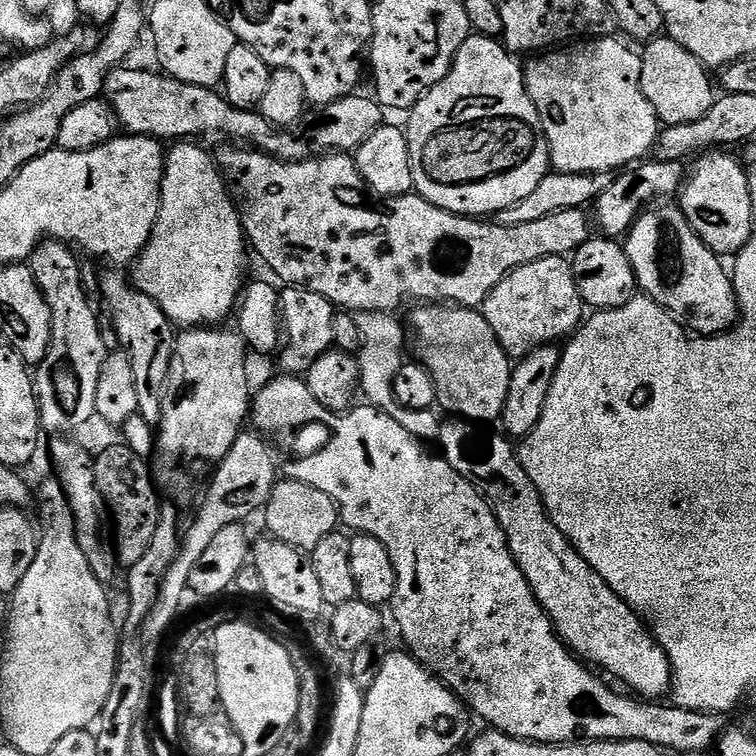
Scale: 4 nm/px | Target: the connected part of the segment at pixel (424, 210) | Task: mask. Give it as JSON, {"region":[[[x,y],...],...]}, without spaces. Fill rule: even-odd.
{"region":[[[225,143],[225,148],[215,149],[214,159],[217,168],[220,169],[224,183],[228,185],[229,193],[234,197],[236,210],[240,214],[240,221],[244,223],[244,234],[251,251],[256,252],[264,259],[264,264],[277,276],[277,281],[285,280],[283,283],[297,288],[309,288],[314,294],[322,294],[337,309],[349,308],[352,314],[358,312],[390,312],[395,313],[396,308],[403,304],[407,306],[419,306],[422,304],[439,304],[451,302],[462,308],[479,309],[484,299],[518,266],[526,266],[530,262],[538,262],[542,258],[551,256],[571,257],[572,253],[593,239],[594,224],[589,213],[583,208],[574,210],[558,210],[554,214],[546,214],[546,218],[537,218],[534,222],[522,222],[522,226],[502,226],[495,222],[489,222],[484,218],[473,218],[470,216],[458,216],[455,212],[447,212],[419,194],[406,196],[390,196],[377,198],[370,191],[369,186],[356,165],[351,155],[342,152],[330,152],[323,156],[317,156],[311,160],[279,160],[274,156],[267,156],[265,152],[258,152],[248,146],[237,146],[235,143]]]}

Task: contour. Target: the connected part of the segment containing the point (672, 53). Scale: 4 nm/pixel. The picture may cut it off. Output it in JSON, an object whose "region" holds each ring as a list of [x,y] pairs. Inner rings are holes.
{"region":[[[661,34],[654,40],[643,45],[642,55],[642,94],[646,94],[646,102],[654,106],[656,116],[661,125],[685,124],[698,122],[710,110],[714,99],[712,80],[709,69],[705,68],[686,46],[678,46],[666,34]]]}

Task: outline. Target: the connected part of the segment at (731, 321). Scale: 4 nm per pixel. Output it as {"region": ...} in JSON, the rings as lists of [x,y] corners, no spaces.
{"region":[[[664,202],[659,206],[645,207],[628,229],[623,245],[624,253],[630,258],[630,266],[634,266],[639,291],[682,318],[683,323],[693,333],[718,336],[729,331],[737,323],[742,308],[739,303],[736,305],[737,285],[729,269],[728,272],[724,269],[725,261],[708,249],[706,242],[702,242],[702,238],[692,229],[684,212],[675,203]]]}

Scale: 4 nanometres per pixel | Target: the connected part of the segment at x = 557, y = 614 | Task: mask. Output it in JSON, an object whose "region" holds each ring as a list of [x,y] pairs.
{"region":[[[445,419],[440,425],[439,451],[443,459],[448,460],[458,474],[462,474],[462,478],[471,482],[488,499],[492,513],[498,518],[506,534],[508,548],[514,554],[526,582],[530,582],[530,590],[544,607],[545,614],[552,619],[557,636],[581,661],[592,666],[601,664],[613,681],[621,680],[626,687],[633,688],[628,690],[637,697],[667,697],[672,687],[672,667],[668,655],[664,653],[664,647],[656,640],[653,629],[645,623],[636,609],[631,608],[618,594],[614,594],[614,590],[610,590],[608,583],[592,569],[590,562],[586,562],[586,558],[582,558],[582,554],[578,554],[572,543],[564,537],[562,530],[554,526],[538,494],[538,486],[530,482],[530,474],[526,474],[513,441],[499,431],[480,432],[480,428],[479,423],[471,420]]]}

